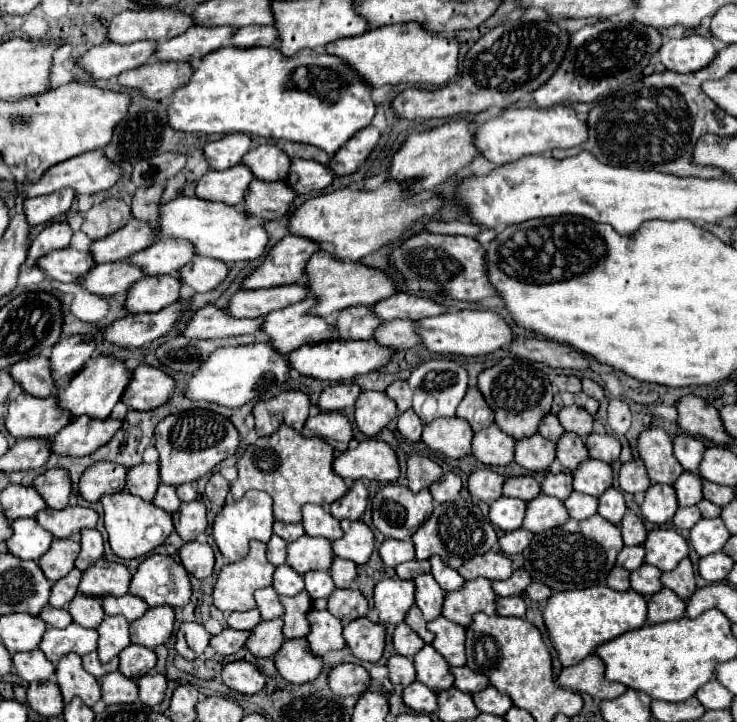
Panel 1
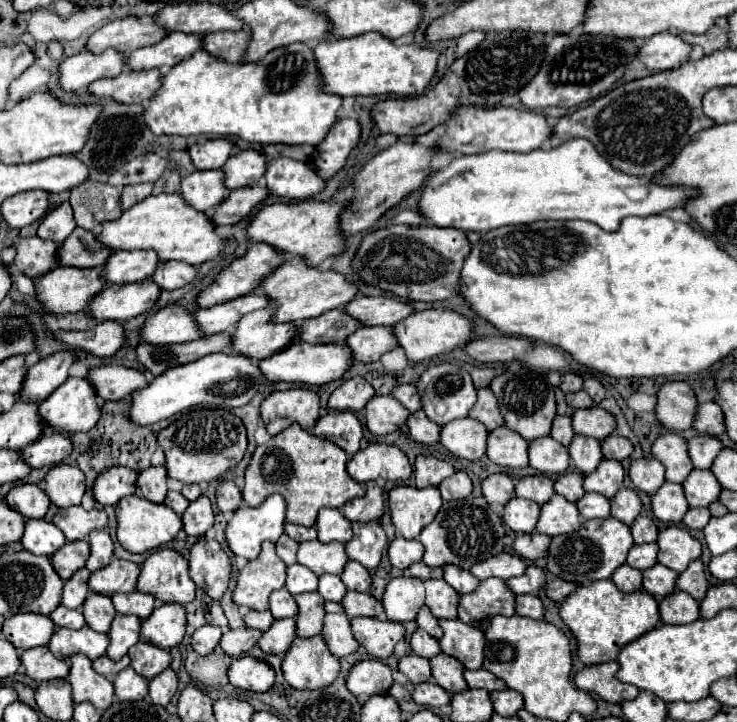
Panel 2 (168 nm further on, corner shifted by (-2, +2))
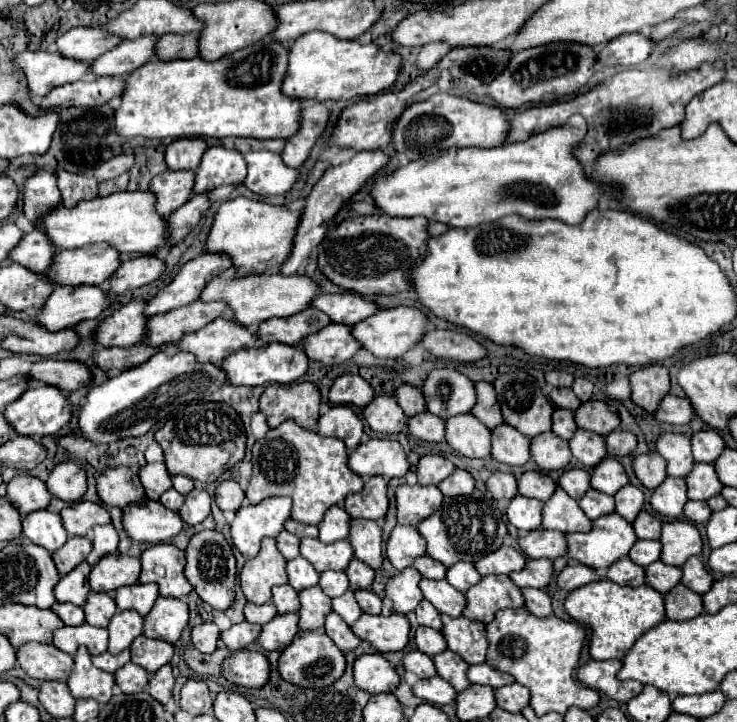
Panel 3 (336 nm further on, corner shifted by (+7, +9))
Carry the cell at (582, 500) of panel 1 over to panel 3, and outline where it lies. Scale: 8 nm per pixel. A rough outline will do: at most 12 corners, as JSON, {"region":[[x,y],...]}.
{"region":[[590,489],[580,501],[594,521],[614,513],[614,497]]}

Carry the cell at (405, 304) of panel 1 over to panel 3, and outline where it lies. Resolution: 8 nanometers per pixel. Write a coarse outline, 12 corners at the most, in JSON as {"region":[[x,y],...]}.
{"region":[[352,293],[316,295],[310,307],[354,325],[378,307]]}

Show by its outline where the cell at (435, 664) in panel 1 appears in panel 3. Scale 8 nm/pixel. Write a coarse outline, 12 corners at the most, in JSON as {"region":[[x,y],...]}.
{"region":[[454,651],[434,657],[438,675],[458,693],[472,683],[466,677],[470,665]]}

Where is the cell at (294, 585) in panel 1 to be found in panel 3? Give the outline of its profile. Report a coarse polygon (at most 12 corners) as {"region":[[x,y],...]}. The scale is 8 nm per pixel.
{"region":[[304,557],[288,561],[288,583],[296,589],[318,585],[320,573]]}

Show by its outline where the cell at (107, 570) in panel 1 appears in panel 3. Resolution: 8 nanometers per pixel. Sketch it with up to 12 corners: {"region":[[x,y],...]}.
{"region":[[102,557],[90,573],[92,591],[136,583],[140,561]]}

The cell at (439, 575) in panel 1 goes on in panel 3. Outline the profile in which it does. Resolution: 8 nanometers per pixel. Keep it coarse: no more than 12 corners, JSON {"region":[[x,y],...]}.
{"region":[[472,563],[448,567],[446,581],[468,591],[482,579]]}

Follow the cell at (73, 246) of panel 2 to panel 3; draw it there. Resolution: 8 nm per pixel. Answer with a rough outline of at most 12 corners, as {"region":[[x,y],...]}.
{"region":[[34,229],[20,239],[8,259],[32,273],[48,269],[48,237]]}

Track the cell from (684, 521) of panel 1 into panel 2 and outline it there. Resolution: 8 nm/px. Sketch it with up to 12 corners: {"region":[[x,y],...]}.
{"region":[[707,508],[687,510],[683,522],[687,528],[701,530],[709,522]]}

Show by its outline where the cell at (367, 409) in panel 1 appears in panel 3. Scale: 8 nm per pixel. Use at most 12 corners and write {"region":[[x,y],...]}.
{"region":[[378,395],[364,407],[372,431],[402,433],[404,411],[398,401]]}

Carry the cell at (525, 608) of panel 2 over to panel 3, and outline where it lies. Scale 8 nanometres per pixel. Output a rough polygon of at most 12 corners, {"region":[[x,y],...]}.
{"region":[[522,589],[526,609],[536,617],[552,615],[552,599],[542,589]]}

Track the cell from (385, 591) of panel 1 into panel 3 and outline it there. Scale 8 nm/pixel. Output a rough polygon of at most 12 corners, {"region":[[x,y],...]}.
{"region":[[406,567],[386,585],[386,597],[398,613],[408,613],[424,599],[422,575]]}

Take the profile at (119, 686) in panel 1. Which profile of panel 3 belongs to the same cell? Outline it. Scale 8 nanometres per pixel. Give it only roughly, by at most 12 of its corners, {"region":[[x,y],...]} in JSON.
{"region":[[126,663],[116,673],[124,693],[140,693],[148,687],[148,671]]}

